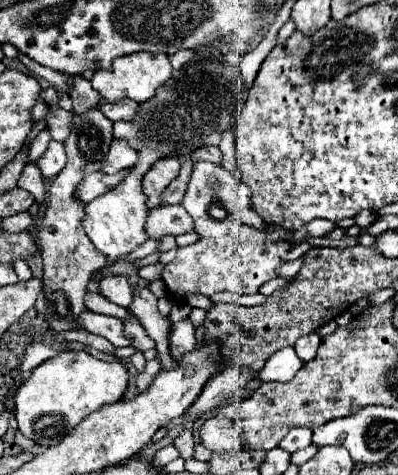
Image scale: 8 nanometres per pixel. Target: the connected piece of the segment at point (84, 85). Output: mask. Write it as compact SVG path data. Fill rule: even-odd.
M77 76L73 80L73 92L71 92L71 100L73 100L73 112L75 114L85 114L91 108L99 108L105 100L101 100L101 96L97 96L97 92L93 92L93 86L89 80Z

